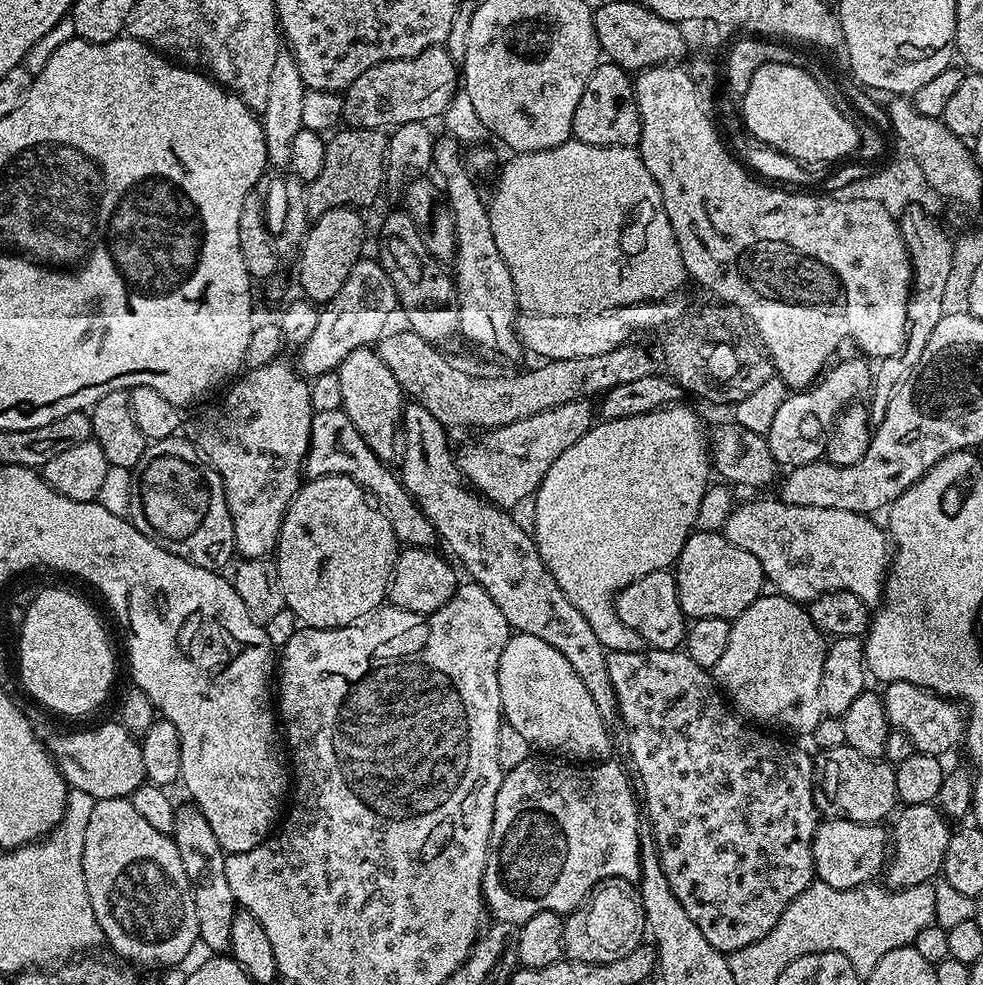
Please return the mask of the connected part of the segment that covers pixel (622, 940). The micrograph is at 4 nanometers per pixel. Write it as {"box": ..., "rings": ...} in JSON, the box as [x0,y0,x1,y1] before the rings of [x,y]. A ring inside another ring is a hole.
{"box":[564,876,646,962],"rings":[[[609,876],[600,881],[591,892],[587,900],[575,909],[564,922],[564,956],[578,962],[614,962],[630,954],[639,946],[646,936],[644,923],[644,907],[640,904],[640,893],[637,885],[631,879],[623,876]]]}

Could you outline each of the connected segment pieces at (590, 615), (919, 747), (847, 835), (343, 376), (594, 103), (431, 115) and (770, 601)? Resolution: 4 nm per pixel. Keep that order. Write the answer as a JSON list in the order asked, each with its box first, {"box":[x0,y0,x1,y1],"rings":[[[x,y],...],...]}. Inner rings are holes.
[{"box":[530,407,710,652],"rings":[[[684,407],[659,408],[653,412],[638,414],[634,418],[618,418],[617,420],[593,423],[588,433],[582,438],[578,438],[578,442],[574,442],[574,446],[570,446],[570,450],[565,450],[559,456],[558,462],[554,462],[554,466],[550,466],[550,470],[546,470],[540,487],[536,490],[534,497],[536,509],[532,512],[530,532],[536,541],[538,554],[544,565],[548,567],[554,582],[562,588],[562,594],[566,594],[566,598],[570,598],[570,602],[574,602],[574,606],[578,606],[582,618],[586,618],[586,622],[590,624],[590,630],[594,630],[594,634],[598,636],[598,642],[602,642],[602,646],[608,652],[645,651],[644,639],[638,634],[634,634],[634,630],[630,630],[630,626],[626,626],[618,618],[616,595],[626,586],[630,586],[630,582],[638,582],[638,578],[642,578],[646,574],[663,572],[675,565],[686,538],[695,527],[698,502],[702,502],[702,494],[710,486],[710,480],[708,480],[710,453],[706,443],[706,432],[705,429],[700,429],[699,418],[690,409]]]},{"box":[882,682,966,757],"rings":[[[910,682],[884,684],[882,701],[889,725],[909,739],[913,749],[927,756],[943,757],[966,734],[966,716],[959,703],[946,696],[938,696],[927,688],[919,688]]]},{"box":[812,818,890,890],"rings":[[[831,818],[817,823],[812,839],[814,876],[819,883],[834,886],[834,890],[850,890],[873,883],[883,873],[889,855],[890,832],[883,823],[867,824]]]},{"box":[336,346,404,459],"rings":[[[370,346],[352,350],[336,372],[341,383],[341,408],[344,413],[379,458],[393,459],[398,448],[399,424],[404,405],[404,395],[394,374]]]},{"box":[572,62,640,148],"rings":[[[601,62],[590,74],[572,119],[572,136],[590,146],[636,148],[640,143],[640,115],[636,106],[634,80],[625,69]]]},{"box":[343,46,458,130],"rings":[[[444,46],[422,50],[414,58],[387,60],[370,66],[363,74],[358,74],[354,82],[345,88],[343,99],[343,123],[349,128],[378,128],[391,130],[406,122],[432,122],[432,119],[443,117],[444,112],[455,98],[458,91],[458,64],[452,60]]]},{"box":[714,594,826,733],"rings":[[[779,594],[759,596],[741,616],[731,621],[731,626],[730,642],[726,642],[726,650],[722,653],[722,658],[718,658],[714,669],[714,683],[726,697],[727,703],[745,721],[753,720],[748,721],[753,725],[763,726],[765,729],[785,728],[788,732],[811,733],[822,717],[818,702],[818,682],[826,640],[812,624],[807,611],[797,601],[788,600]]]}]

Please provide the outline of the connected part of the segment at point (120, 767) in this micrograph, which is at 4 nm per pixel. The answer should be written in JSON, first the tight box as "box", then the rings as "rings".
{"box":[50,722,146,800],"rings":[[[119,722],[100,724],[89,732],[68,732],[50,740],[50,755],[64,775],[69,789],[77,788],[96,800],[123,800],[131,797],[146,777],[142,766],[140,740],[128,733]]]}

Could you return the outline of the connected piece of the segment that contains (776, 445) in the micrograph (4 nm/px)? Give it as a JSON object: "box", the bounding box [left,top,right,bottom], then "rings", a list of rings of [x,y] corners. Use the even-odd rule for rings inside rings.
{"box":[766,359,874,468],"rings":[[[859,359],[833,363],[811,388],[793,391],[784,399],[782,406],[778,406],[778,414],[774,414],[766,433],[768,446],[777,465],[797,468],[821,459],[824,441],[833,420],[845,406],[869,391],[874,372],[867,359]]]}

